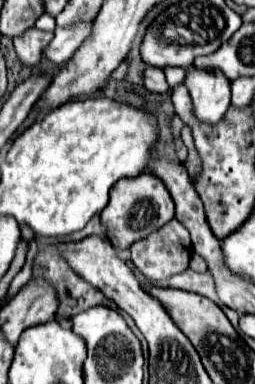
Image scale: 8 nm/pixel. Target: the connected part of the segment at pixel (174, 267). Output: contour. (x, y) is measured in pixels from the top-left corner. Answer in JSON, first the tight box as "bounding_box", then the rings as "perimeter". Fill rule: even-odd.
{"bounding_box":[130,220,192,282],"perimeter":[[[170,220],[160,230],[134,242],[130,254],[136,270],[140,270],[148,280],[160,282],[166,276],[180,274],[188,268],[192,254],[190,234],[178,220]]]}

